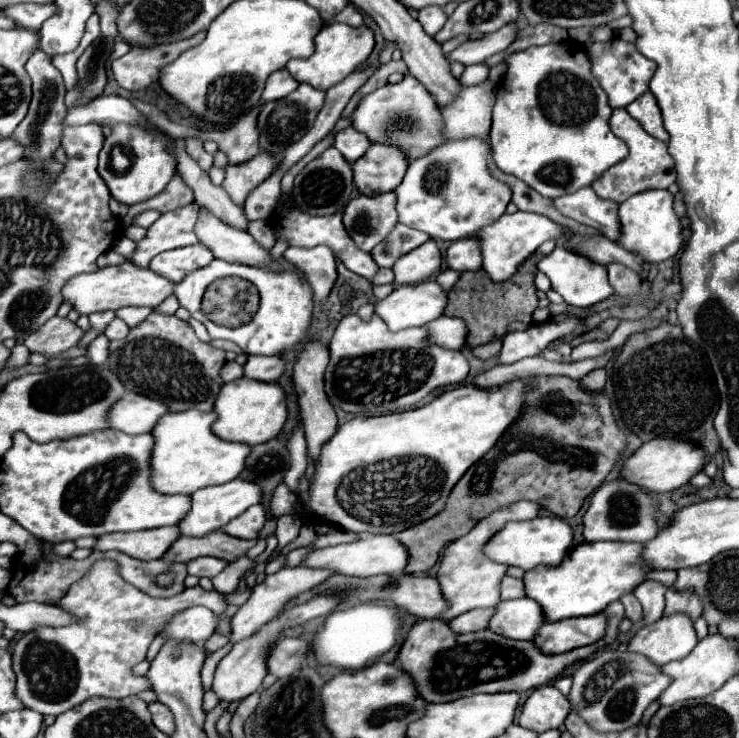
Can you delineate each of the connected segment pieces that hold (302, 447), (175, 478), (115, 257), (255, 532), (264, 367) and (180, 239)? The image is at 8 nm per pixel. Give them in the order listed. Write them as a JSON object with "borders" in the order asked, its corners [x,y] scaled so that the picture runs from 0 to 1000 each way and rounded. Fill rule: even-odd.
{"borders":[[[[396,583],[391,596],[388,596],[388,610],[391,610],[391,637],[386,642],[386,656],[399,667],[402,650],[410,645],[415,634],[415,602],[413,602],[413,588],[407,583]]],[[[240,558],[240,561],[223,561],[212,580],[207,580],[207,612],[204,612],[204,634],[207,645],[202,648],[210,667],[221,669],[261,669],[269,661],[304,656],[329,637],[332,621],[337,615],[334,602],[321,599],[304,599],[294,593],[286,585],[286,575],[291,572],[291,558]],[[291,648],[299,648],[299,653],[291,653]]],[[[149,337],[131,350],[130,358],[134,363],[141,363],[150,359],[164,358],[168,354],[169,351],[165,347],[153,340],[153,337]]],[[[345,683],[334,688],[326,699],[304,710],[299,721],[318,729],[329,729],[329,732],[345,732],[350,726],[350,718],[356,715],[356,707],[359,707],[359,688],[353,683]]],[[[334,482],[329,496],[329,512],[350,518],[372,518],[383,507],[383,491],[378,482]]],[[[267,274],[218,290],[218,295],[199,309],[199,320],[185,331],[185,341],[180,344],[177,355],[183,355],[191,363],[199,363],[207,347],[223,339],[264,331],[267,328],[267,320],[261,314],[264,301],[267,301]]]]}

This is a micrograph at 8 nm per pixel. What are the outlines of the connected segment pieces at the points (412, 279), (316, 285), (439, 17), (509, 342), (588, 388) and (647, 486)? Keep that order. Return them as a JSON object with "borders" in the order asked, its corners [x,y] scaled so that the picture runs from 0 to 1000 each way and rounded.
{"borders":[[[[578,325],[572,336],[562,336],[559,341],[551,341],[532,360],[535,382],[540,388],[572,382],[583,371],[591,371],[594,366],[597,366],[597,344],[589,325]]],[[[440,333],[388,336],[386,352],[399,358],[405,366],[410,366],[429,407],[437,407],[445,398],[445,393],[451,390],[451,382],[456,377],[453,347],[445,336],[440,336]]],[[[575,8],[575,11],[570,11],[570,14],[567,14],[564,27],[570,30],[570,35],[572,35],[575,46],[589,49],[589,46],[599,38],[599,33],[602,33],[602,27],[605,27],[605,22],[602,22],[602,16],[599,16],[599,11],[597,11],[597,8]]],[[[767,425],[767,436],[737,436],[724,439],[708,450],[689,450],[681,458],[678,493],[694,493],[705,485],[729,482],[746,463],[773,455],[789,439],[778,425]]],[[[816,499],[811,501],[800,501],[797,507],[792,507],[789,512],[783,512],[783,523],[792,528],[792,531],[800,531],[800,534],[808,534],[816,528],[819,523],[819,515],[821,515],[821,504]]],[[[889,593],[889,596],[873,599],[851,621],[846,621],[838,648],[840,650],[851,650],[854,656],[862,656],[873,667],[894,669],[894,667],[908,667],[908,664],[930,656],[932,648],[938,642],[943,642],[951,634],[954,626],[957,626],[954,615],[951,615],[951,610],[946,604],[938,604],[938,602],[922,599],[922,596]]]]}

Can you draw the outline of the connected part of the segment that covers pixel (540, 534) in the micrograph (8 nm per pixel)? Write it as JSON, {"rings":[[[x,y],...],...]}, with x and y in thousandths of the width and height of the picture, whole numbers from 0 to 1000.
{"rings":[[[727,699],[713,707],[683,710],[683,715],[678,715],[678,721],[673,721],[673,726],[667,726],[662,737],[656,737],[656,753],[662,753],[662,759],[675,764],[702,767],[713,775],[732,764],[754,767],[762,759],[765,748],[770,748],[773,732],[775,732],[775,718],[765,705],[754,699]]]}

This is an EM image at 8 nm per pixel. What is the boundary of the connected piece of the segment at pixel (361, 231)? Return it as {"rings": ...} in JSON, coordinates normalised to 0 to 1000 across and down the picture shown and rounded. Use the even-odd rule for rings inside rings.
{"rings":[[[535,260],[480,266],[464,285],[464,304],[475,325],[491,341],[502,341],[535,309],[537,298]]]}

